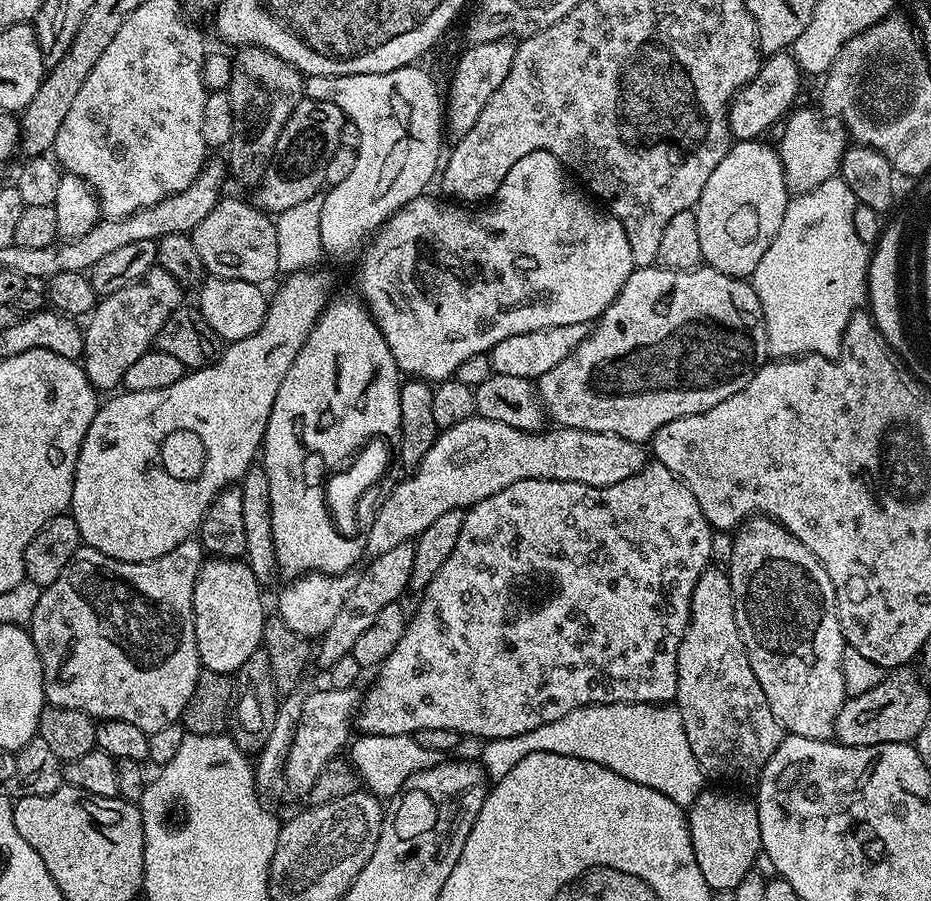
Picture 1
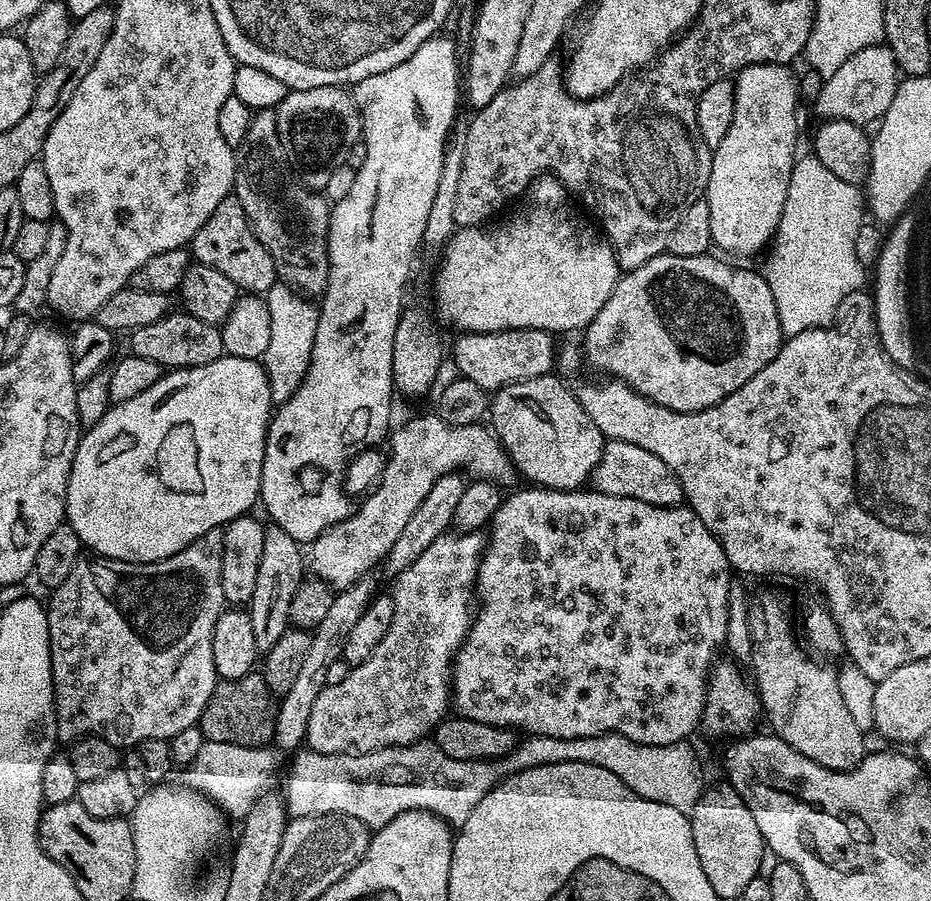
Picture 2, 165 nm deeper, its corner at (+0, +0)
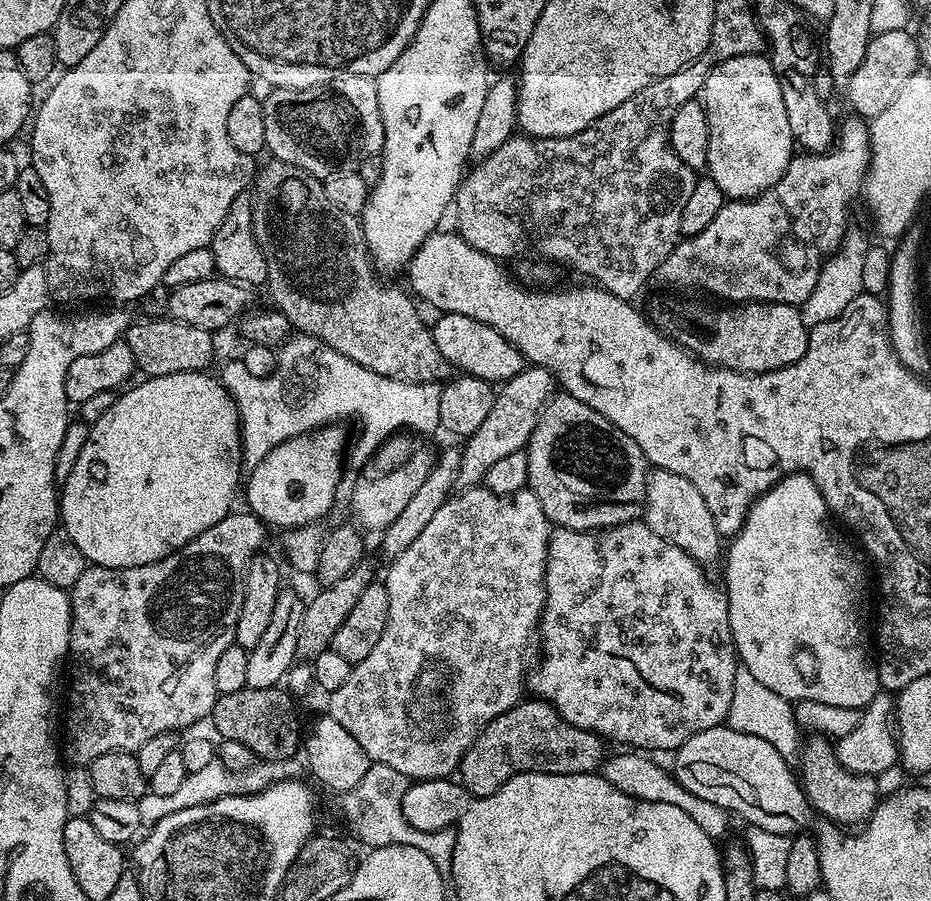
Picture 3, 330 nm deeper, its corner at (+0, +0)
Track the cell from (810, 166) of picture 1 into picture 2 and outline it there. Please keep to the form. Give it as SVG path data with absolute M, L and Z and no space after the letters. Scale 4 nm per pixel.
M883 43L866 46L843 62L834 74L820 85L816 96L816 112L824 120L845 120L861 126L879 121L890 110L894 94L902 79L900 67L896 64L894 54Z

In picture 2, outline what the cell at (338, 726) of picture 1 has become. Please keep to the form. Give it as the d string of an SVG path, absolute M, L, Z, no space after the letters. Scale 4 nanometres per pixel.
M457 531L456 536L445 534L439 536L434 542L430 542L430 547L420 555L418 562L414 562L402 574L395 577L396 589L391 589L390 595L394 598L394 622L390 622L390 630L386 630L386 638L378 642L378 650L370 654L366 662L349 667L346 678L337 684L329 684L318 694L314 702L314 710L310 710L310 722L308 723L307 747L318 754L330 754L331 756L357 756L373 752L379 748L388 748L391 744L414 744L425 739L427 734L435 733L436 727L449 715L450 697L452 694L452 662L456 659L456 652L460 649L464 639L468 637L468 631L474 623L474 589L476 586L476 576L480 573L480 558L484 554L486 547L486 536L483 531L462 532Z

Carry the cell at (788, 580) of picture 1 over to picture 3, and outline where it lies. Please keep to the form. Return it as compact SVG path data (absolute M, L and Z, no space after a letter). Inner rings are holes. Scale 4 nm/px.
M813 735L813 740L803 745L798 757L798 772L802 777L804 793L808 802L823 819L841 826L863 825L882 799L882 791L875 776L855 776L842 762L838 762L836 749L831 739L823 735ZM804 775L804 776L803 776Z

